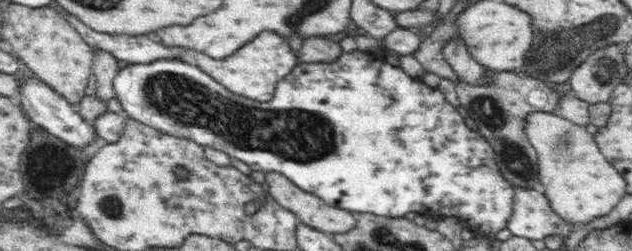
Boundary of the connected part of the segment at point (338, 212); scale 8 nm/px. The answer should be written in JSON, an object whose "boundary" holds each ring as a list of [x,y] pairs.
{"boundary":[[[267,172],[265,181],[272,198],[291,210],[305,225],[332,235],[349,232],[357,224],[357,217],[353,217],[352,212],[330,206],[281,173]]]}

